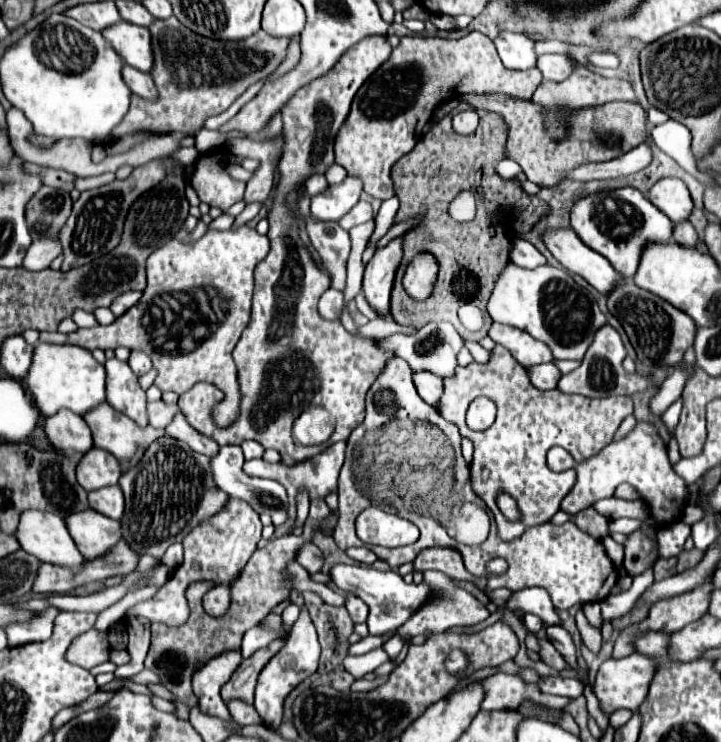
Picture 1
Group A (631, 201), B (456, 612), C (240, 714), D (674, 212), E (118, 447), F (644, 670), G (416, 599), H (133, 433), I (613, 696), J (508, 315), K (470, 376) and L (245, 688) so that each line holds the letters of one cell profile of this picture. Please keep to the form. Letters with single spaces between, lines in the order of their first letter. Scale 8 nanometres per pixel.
A
B
C
D
E H
F I
G
J
K
L

